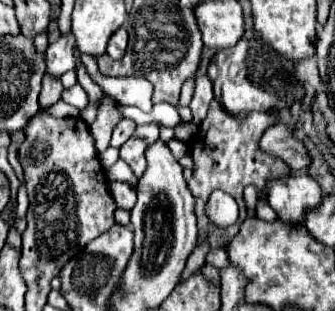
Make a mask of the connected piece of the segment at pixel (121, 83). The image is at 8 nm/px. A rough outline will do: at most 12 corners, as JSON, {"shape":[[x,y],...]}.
{"shape":[[81,53],[90,78],[118,104],[152,110],[146,78],[100,74],[93,56]]}

